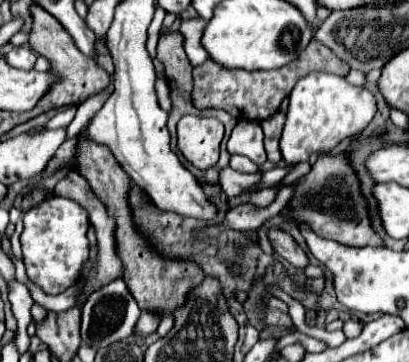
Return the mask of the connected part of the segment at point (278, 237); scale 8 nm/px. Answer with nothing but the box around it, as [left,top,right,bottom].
[268,226,308,270]

